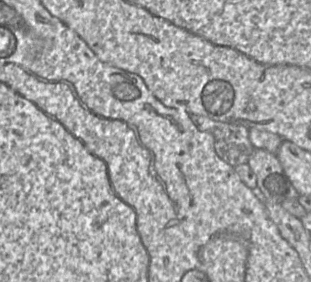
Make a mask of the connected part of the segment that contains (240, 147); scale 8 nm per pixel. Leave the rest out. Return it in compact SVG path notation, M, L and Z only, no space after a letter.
M189 114L189 118L197 129L212 134L215 152L223 161L232 167L248 163L255 147L245 126L214 121L202 115Z

